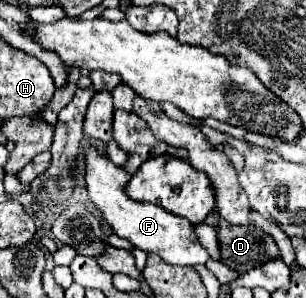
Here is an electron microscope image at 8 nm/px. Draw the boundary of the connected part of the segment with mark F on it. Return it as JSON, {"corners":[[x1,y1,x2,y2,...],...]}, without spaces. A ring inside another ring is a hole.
{"corners":[[86,144,84,164,86,164,88,198,120,238,126,238,132,246,148,254,158,254,168,264,194,266,194,264,204,264,208,260,208,252,196,240,192,222,188,222,186,218,172,216,168,214,168,210,160,206,148,202,134,202,126,198,126,184,130,182,132,176,122,166,112,164,100,148,96,148,94,144]]}

